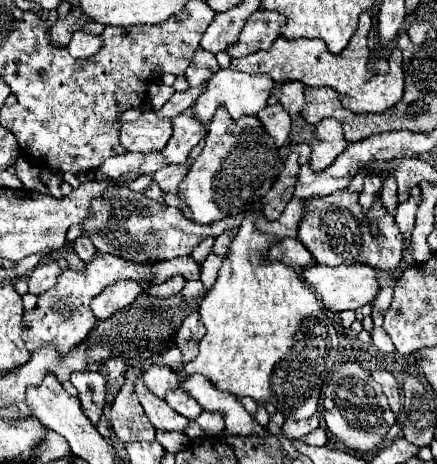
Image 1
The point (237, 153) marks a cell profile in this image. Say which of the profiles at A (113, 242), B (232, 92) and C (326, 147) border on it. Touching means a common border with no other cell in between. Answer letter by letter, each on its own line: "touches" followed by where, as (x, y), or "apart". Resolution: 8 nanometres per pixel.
A: touches (207, 223)
B: touches (229, 115)
C: apart

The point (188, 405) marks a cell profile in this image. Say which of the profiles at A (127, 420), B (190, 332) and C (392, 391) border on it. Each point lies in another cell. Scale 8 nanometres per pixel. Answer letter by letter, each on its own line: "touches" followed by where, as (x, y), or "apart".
A: apart
B: apart
C: apart

